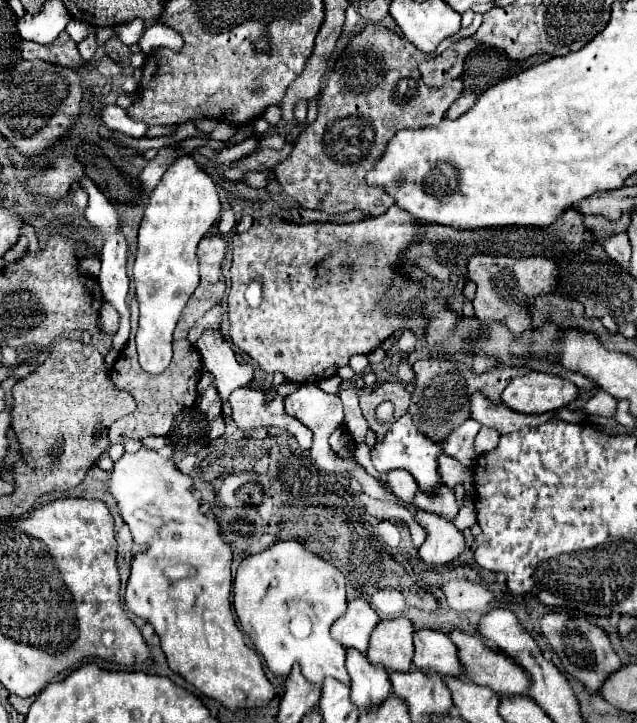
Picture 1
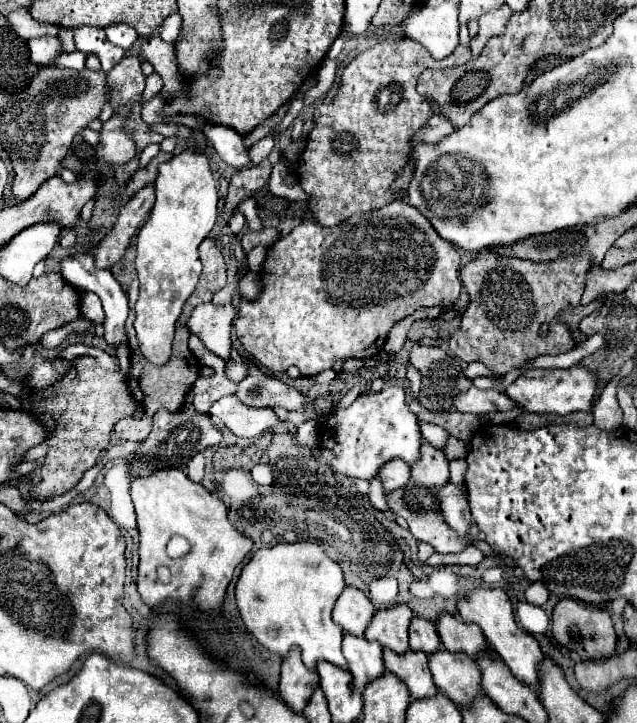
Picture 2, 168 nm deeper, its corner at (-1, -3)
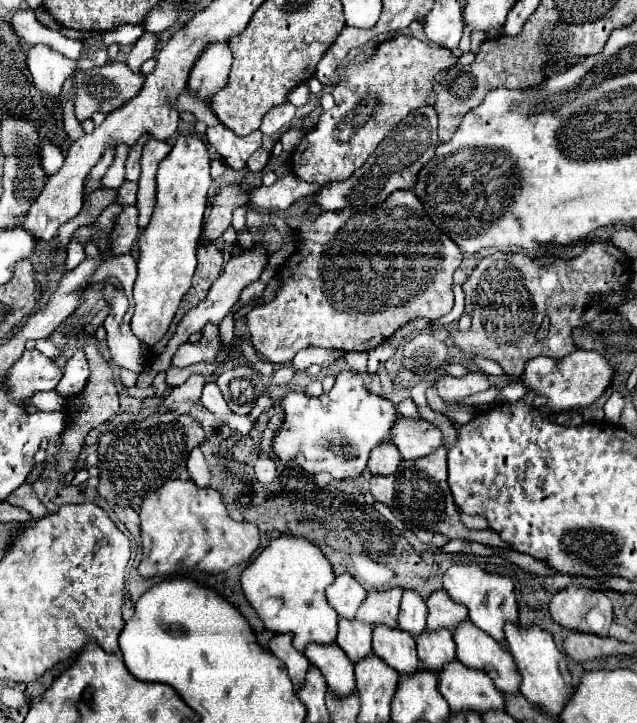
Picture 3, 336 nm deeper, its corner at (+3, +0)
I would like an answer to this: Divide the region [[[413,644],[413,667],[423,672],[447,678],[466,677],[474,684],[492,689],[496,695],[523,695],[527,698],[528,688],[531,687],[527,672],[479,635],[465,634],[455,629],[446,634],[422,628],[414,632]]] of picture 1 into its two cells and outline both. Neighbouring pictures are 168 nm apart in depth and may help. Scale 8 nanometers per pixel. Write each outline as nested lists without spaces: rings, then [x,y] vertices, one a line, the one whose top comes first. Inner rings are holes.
[[[430,628],[416,630],[413,644],[413,667],[442,677],[463,677],[456,646],[446,633]]]
[[[450,630],[447,633],[454,642],[460,664],[463,668],[463,677],[470,679],[472,683],[492,689],[496,695],[523,695],[527,698],[528,688],[531,687],[531,678],[520,665],[514,663],[508,655],[495,649],[492,643],[485,641],[483,637],[473,634],[465,634],[461,630]]]

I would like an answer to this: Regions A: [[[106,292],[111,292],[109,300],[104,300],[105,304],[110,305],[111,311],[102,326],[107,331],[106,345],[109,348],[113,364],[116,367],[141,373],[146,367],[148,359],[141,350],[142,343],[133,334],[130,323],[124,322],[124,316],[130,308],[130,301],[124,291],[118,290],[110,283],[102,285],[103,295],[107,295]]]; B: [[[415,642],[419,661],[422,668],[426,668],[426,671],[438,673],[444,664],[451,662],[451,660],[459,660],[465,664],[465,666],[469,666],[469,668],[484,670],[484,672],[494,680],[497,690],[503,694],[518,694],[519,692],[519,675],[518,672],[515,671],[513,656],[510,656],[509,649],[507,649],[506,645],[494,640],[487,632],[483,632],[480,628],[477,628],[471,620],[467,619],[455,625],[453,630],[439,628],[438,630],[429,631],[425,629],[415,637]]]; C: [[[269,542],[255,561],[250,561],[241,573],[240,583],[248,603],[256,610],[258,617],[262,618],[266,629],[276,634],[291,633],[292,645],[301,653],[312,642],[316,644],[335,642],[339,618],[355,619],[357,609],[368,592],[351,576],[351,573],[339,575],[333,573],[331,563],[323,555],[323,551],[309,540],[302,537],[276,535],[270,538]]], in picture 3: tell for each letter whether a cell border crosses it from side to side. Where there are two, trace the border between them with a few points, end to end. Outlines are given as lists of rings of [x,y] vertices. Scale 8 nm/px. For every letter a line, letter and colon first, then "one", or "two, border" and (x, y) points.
A: one
B: two, border (452, 630), (454, 645), (456, 659)
C: two, border (335, 574), (334, 579), (326, 587), (324, 594), (329, 605), (340, 616)

